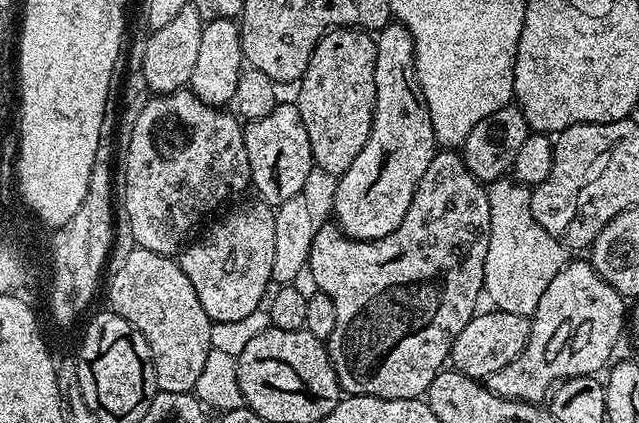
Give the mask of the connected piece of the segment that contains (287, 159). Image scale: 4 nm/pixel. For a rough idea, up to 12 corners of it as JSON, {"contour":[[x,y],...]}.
{"contour":[[296,104],[244,126],[252,188],[270,207],[315,173]]}

